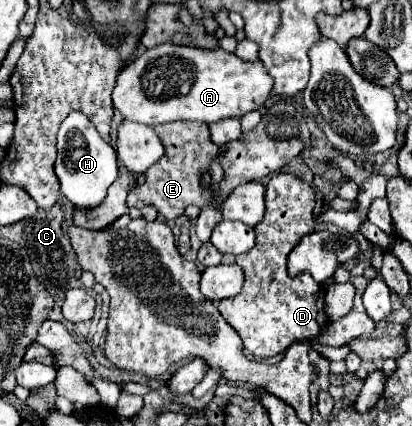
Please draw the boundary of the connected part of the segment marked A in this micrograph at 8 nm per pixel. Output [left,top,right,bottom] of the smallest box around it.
[113,44,273,126]

